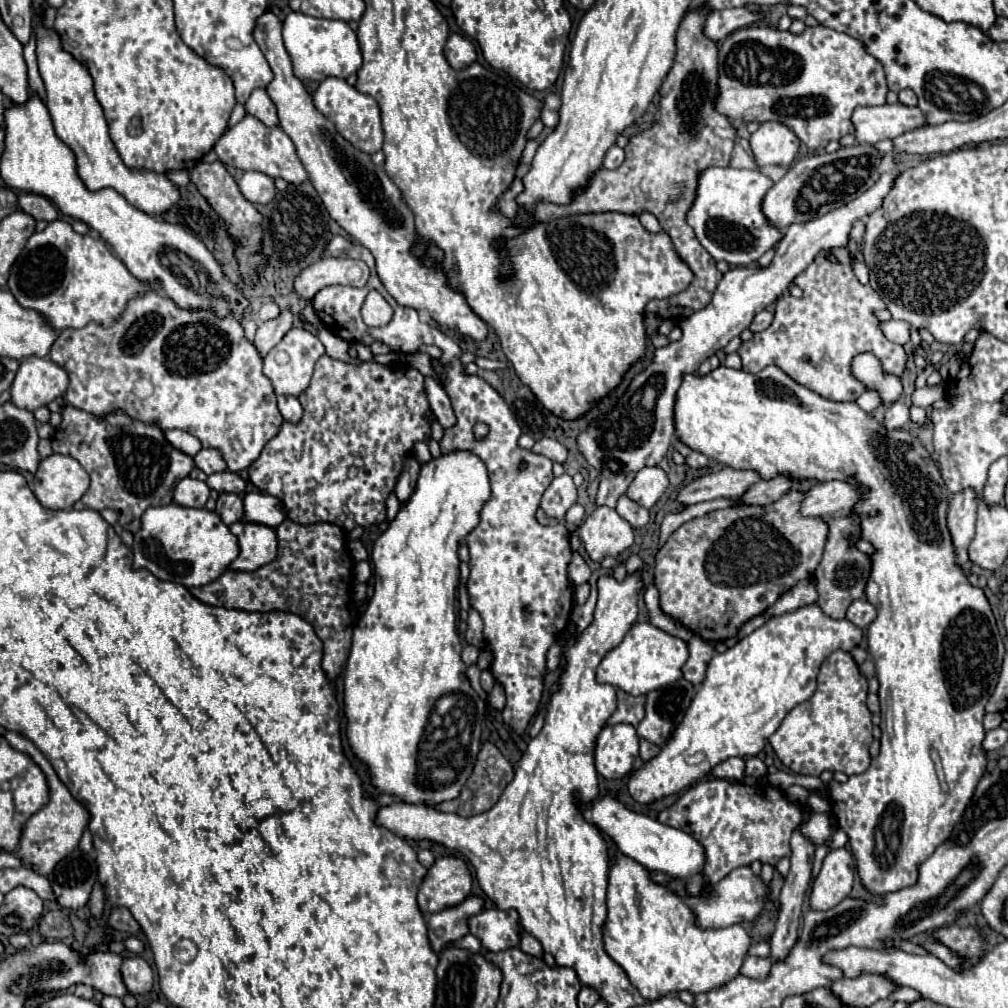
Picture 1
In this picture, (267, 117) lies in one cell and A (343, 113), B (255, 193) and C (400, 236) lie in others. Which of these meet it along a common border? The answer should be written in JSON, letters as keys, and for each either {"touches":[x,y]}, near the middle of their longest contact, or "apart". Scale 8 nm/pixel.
{"A":"apart","B":"apart","C":{"touches":[274,104]}}

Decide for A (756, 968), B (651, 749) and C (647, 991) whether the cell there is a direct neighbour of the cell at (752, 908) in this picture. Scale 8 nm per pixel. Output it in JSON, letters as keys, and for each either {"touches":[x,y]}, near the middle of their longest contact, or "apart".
{"A":"apart","B":"apart","C":{"touches":[708,928]}}

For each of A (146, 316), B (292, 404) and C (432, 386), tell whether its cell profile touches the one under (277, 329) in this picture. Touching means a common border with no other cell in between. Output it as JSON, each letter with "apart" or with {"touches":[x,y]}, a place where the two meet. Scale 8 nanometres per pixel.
{"A":{"touches":[257,348]},"B":"apart","C":"apart"}

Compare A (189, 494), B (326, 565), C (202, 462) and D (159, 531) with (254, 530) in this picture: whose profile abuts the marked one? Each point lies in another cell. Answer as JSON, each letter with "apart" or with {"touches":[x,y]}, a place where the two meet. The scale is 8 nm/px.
{"A":"apart","B":{"touches":[263,564]},"C":"apart","D":{"touches":[238,545]}}

